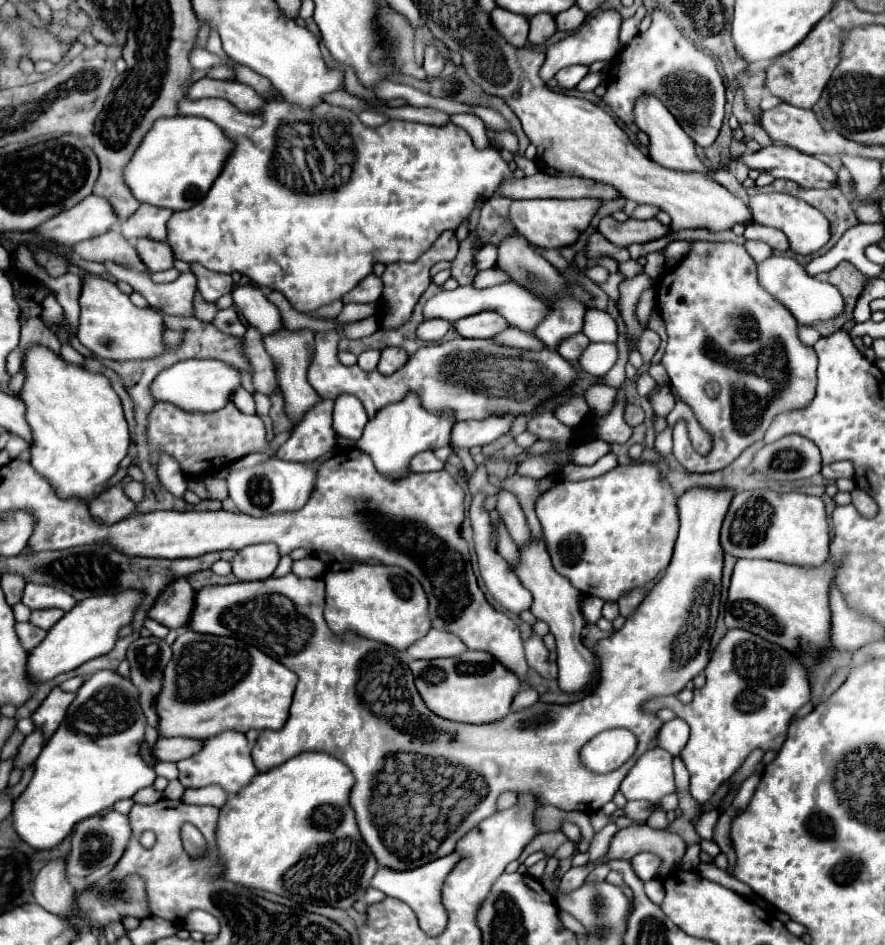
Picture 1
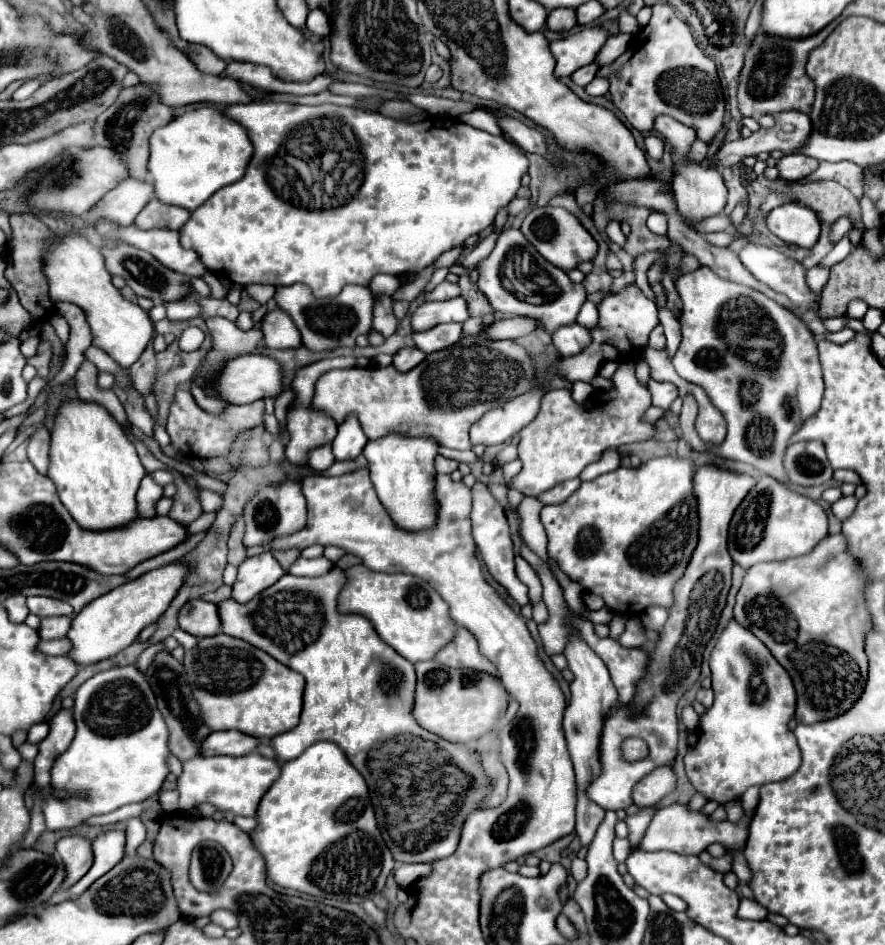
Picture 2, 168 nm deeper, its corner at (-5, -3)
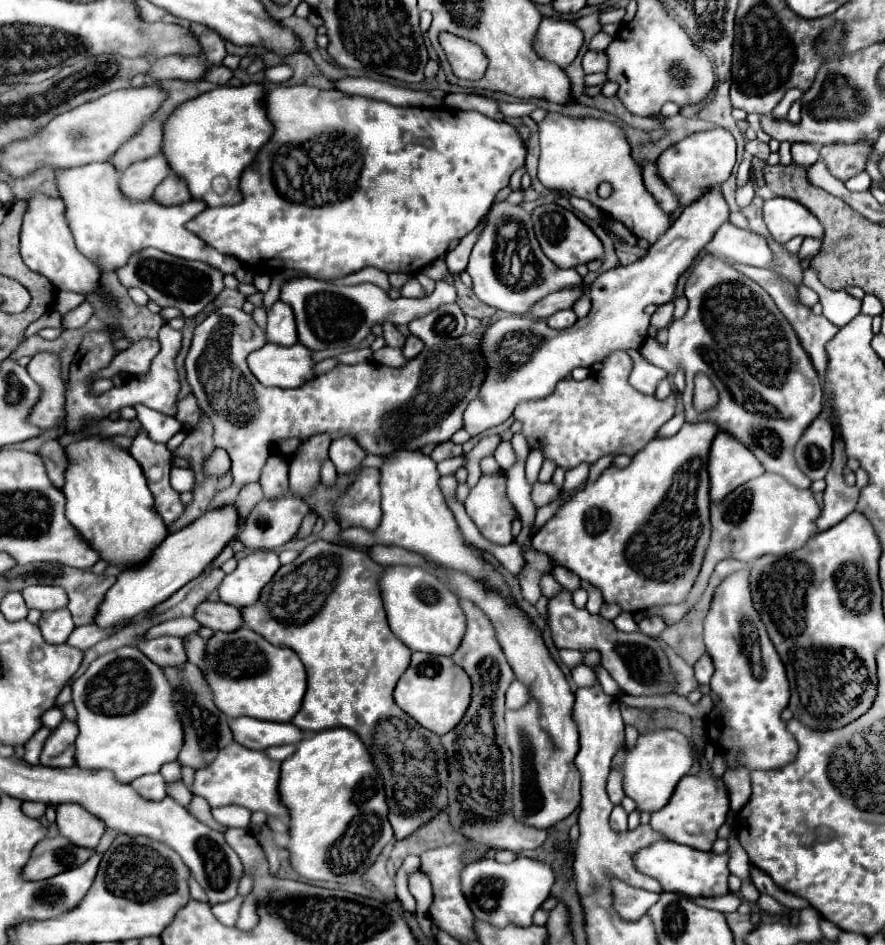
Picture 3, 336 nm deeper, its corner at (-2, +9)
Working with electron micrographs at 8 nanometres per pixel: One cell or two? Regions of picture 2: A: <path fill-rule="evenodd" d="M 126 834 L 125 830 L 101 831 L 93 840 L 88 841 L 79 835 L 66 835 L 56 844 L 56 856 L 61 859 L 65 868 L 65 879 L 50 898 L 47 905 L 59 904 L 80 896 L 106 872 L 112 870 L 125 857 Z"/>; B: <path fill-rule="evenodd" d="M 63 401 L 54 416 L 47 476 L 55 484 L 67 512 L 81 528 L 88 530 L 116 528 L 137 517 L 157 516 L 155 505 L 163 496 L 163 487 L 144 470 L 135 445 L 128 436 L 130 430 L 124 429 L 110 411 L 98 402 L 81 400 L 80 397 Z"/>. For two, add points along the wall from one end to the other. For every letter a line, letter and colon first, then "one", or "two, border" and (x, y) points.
A: two, border (91, 841), (91, 864), (85, 873), (73, 884), (63, 890), (59, 890)
B: two, border (146, 475), (140, 480), (134, 496), (136, 512), (139, 516)

